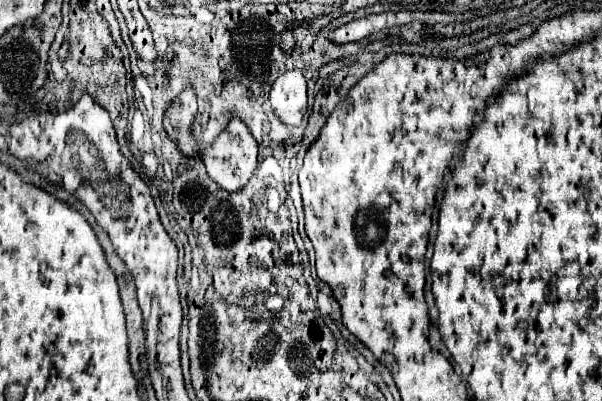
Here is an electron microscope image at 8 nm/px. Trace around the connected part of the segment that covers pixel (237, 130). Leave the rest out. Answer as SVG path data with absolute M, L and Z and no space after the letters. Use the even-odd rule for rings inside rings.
M232 120L228 128L222 132L222 136L218 136L214 144L204 152L204 164L206 164L208 176L226 192L238 192L248 184L248 180L256 170L256 158L258 158L258 142L250 134L248 126L236 120Z

